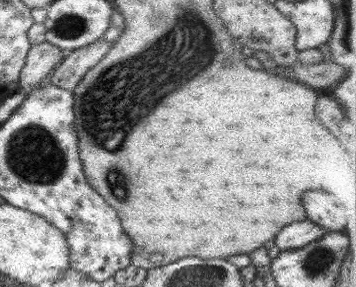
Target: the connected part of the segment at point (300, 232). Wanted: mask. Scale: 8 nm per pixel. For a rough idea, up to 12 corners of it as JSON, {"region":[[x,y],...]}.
{"region":[[305,219],[273,237],[279,251],[299,249],[326,231]]}

